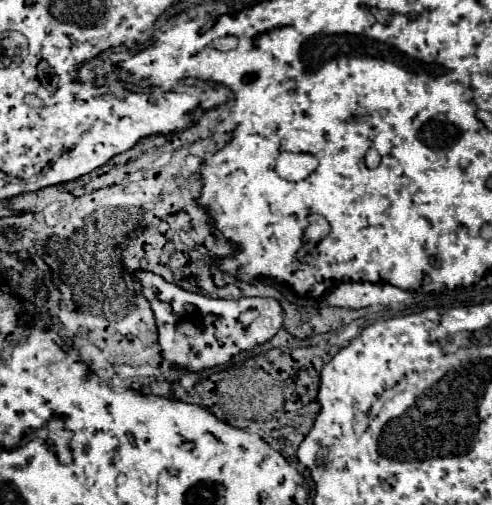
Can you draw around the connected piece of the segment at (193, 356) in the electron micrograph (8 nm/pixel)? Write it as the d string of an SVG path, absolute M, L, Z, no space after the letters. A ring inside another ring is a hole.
M138 270L131 274L135 284L141 286L143 296L149 300L159 328L159 346L163 360L187 372L201 372L207 368L221 366L229 362L235 354L255 348L271 340L283 326L283 310L273 298L239 298L239 300L215 300L201 294L187 292L167 284L163 278L151 272ZM245 310L255 310L257 318L249 328L243 328L239 314Z

